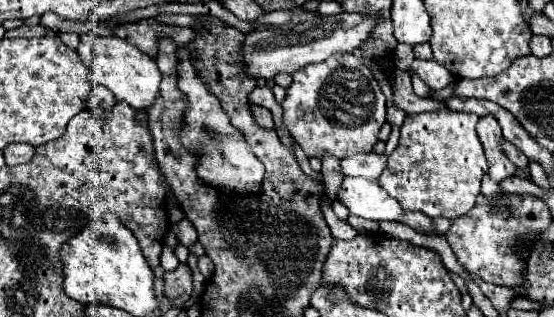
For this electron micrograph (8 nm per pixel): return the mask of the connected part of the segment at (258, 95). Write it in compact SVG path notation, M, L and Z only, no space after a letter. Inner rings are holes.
M268 86L255 87L249 94L248 101L251 104L264 106L272 112L275 123L274 128L275 130L278 130L282 142L288 144L288 146L292 146L292 138L290 138L288 130L284 130L284 125L282 123L282 107L277 104L272 89Z

